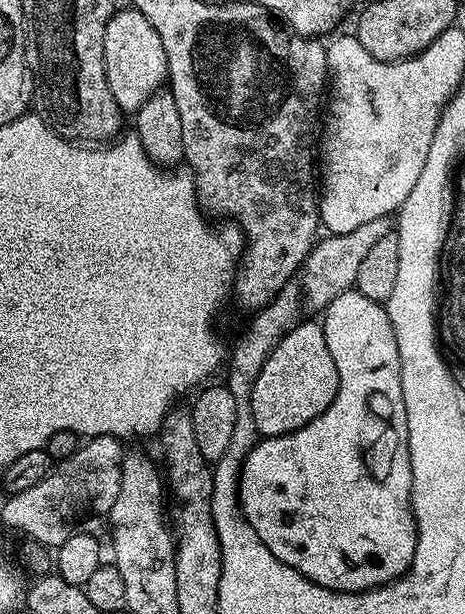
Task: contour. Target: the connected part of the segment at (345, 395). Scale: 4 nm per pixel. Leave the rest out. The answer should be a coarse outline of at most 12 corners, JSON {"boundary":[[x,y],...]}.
{"boundary":[[386,305],[323,309],[335,402],[247,454],[241,513],[332,592],[415,558]]}

